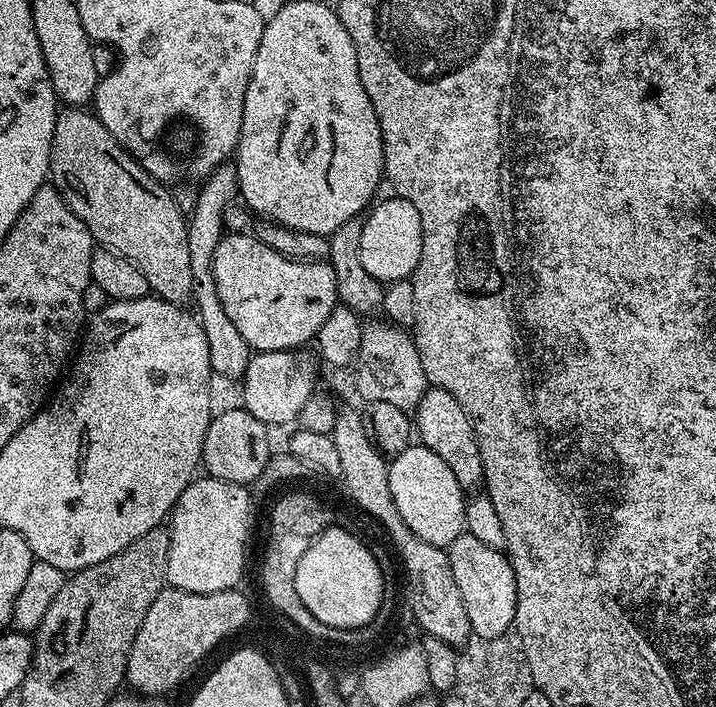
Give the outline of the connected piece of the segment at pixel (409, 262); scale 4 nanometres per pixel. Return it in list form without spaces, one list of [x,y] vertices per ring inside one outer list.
[[[392,194],[389,200],[373,203],[363,217],[362,266],[378,281],[407,280],[422,258],[422,218],[408,200]]]

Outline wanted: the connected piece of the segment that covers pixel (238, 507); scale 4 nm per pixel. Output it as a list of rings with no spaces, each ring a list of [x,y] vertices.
[[[205,475],[204,480],[201,478],[193,479],[192,483],[186,486],[186,490],[182,490],[182,494],[178,498],[178,502],[172,507],[170,513],[170,558],[168,559],[168,584],[174,588],[181,588],[187,592],[197,592],[198,594],[210,594],[211,592],[221,592],[227,588],[236,588],[239,580],[244,576],[244,551],[248,548],[248,527],[252,524],[252,500],[248,497],[249,489],[243,484],[231,484],[230,482],[222,482],[214,477]]]

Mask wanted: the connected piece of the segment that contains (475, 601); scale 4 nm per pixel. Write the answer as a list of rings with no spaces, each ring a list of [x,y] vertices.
[[[467,534],[460,535],[453,544],[448,545],[446,551],[454,580],[465,603],[473,637],[478,640],[489,640],[509,632],[517,623],[518,593],[517,576],[507,555],[501,549],[485,546],[483,542],[478,542],[478,538]]]

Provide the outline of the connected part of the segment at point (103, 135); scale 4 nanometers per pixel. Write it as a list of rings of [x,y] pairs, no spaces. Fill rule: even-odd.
[[[64,106],[57,111],[56,121],[54,122],[54,138],[52,139],[52,149],[50,150],[48,174],[51,187],[58,189],[66,202],[66,206],[70,206],[70,210],[74,210],[74,214],[78,214],[78,218],[82,218],[82,222],[90,230],[93,241],[95,241],[97,245],[106,247],[111,250],[111,252],[116,252],[122,258],[131,260],[134,266],[138,266],[138,270],[142,270],[142,278],[146,278],[149,289],[151,289],[155,295],[159,296],[160,299],[168,300],[171,304],[178,304],[181,306],[187,305],[187,303],[192,300],[190,238],[188,237],[188,222],[186,216],[180,212],[173,193],[169,191],[161,181],[154,179],[137,160],[133,160],[131,154],[114,138],[114,134],[110,134],[110,130],[106,130],[106,126],[102,126],[102,122],[99,118],[89,111],[87,107]]]

